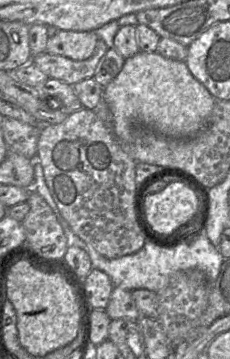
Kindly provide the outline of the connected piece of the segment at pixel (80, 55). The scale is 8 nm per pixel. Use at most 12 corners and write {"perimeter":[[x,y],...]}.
{"perimeter":[[59,30],[46,53],[83,61],[93,55],[94,31]]}

